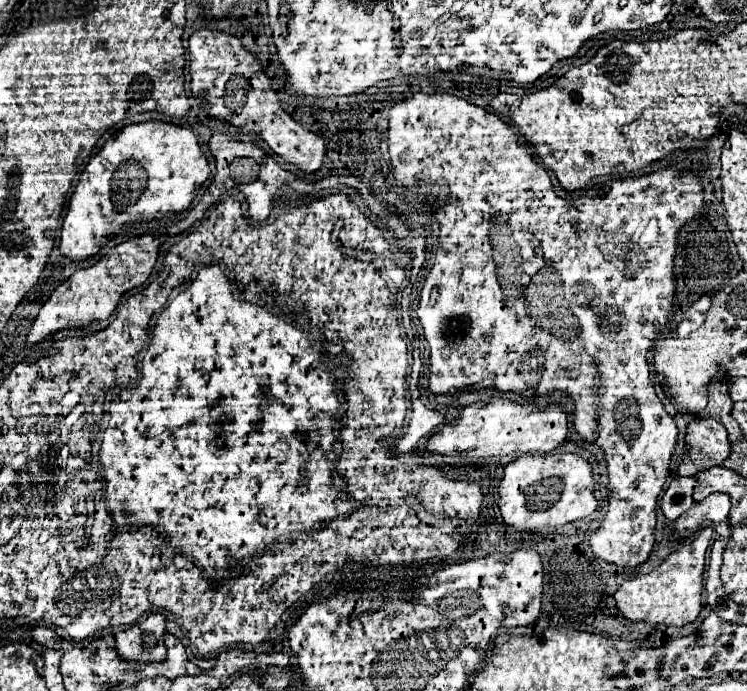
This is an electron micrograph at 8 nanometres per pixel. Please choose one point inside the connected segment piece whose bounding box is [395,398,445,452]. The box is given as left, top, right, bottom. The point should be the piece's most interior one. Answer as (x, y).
(424, 419)

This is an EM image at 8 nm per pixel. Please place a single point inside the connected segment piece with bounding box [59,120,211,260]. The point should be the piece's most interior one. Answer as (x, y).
(144, 170)

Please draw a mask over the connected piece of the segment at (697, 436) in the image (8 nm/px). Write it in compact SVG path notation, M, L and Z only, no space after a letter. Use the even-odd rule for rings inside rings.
M695 418L687 424L687 454L677 468L679 476L695 476L695 472L723 464L731 454L727 430L713 418Z

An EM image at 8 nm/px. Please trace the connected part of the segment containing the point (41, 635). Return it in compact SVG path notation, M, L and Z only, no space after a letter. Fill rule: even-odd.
M43 626L33 628L33 640L39 642L41 646L45 646L45 648L55 648L57 646L57 634L49 628L43 628Z

